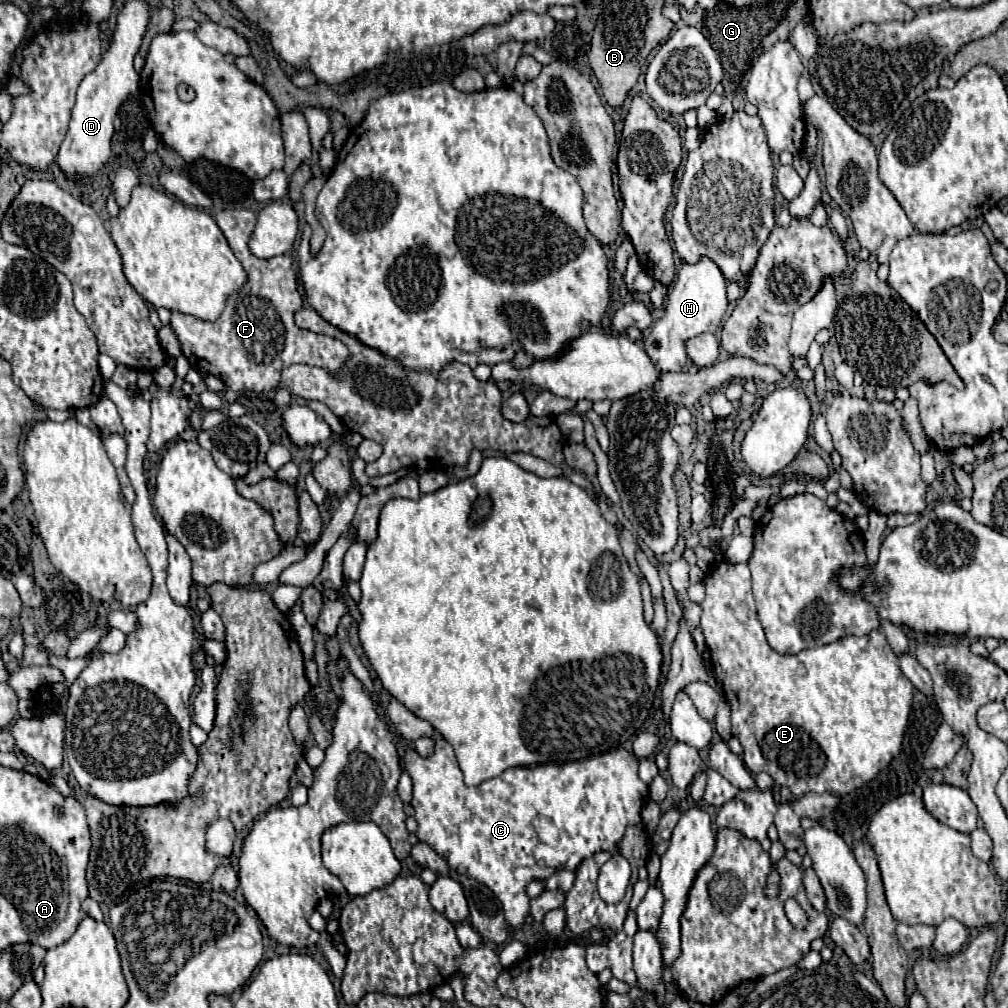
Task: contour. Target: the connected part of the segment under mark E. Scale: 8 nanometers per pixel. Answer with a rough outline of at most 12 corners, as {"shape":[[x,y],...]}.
{"shape":[[745,563],[701,631],[745,767],[845,795],[901,753],[885,635],[779,655]]}

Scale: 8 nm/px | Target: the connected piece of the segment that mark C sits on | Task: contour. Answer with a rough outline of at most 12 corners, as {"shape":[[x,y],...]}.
{"shape":[[407,751],[417,837],[487,885],[511,931],[525,887],[617,853],[649,787],[637,757],[463,783]]}

